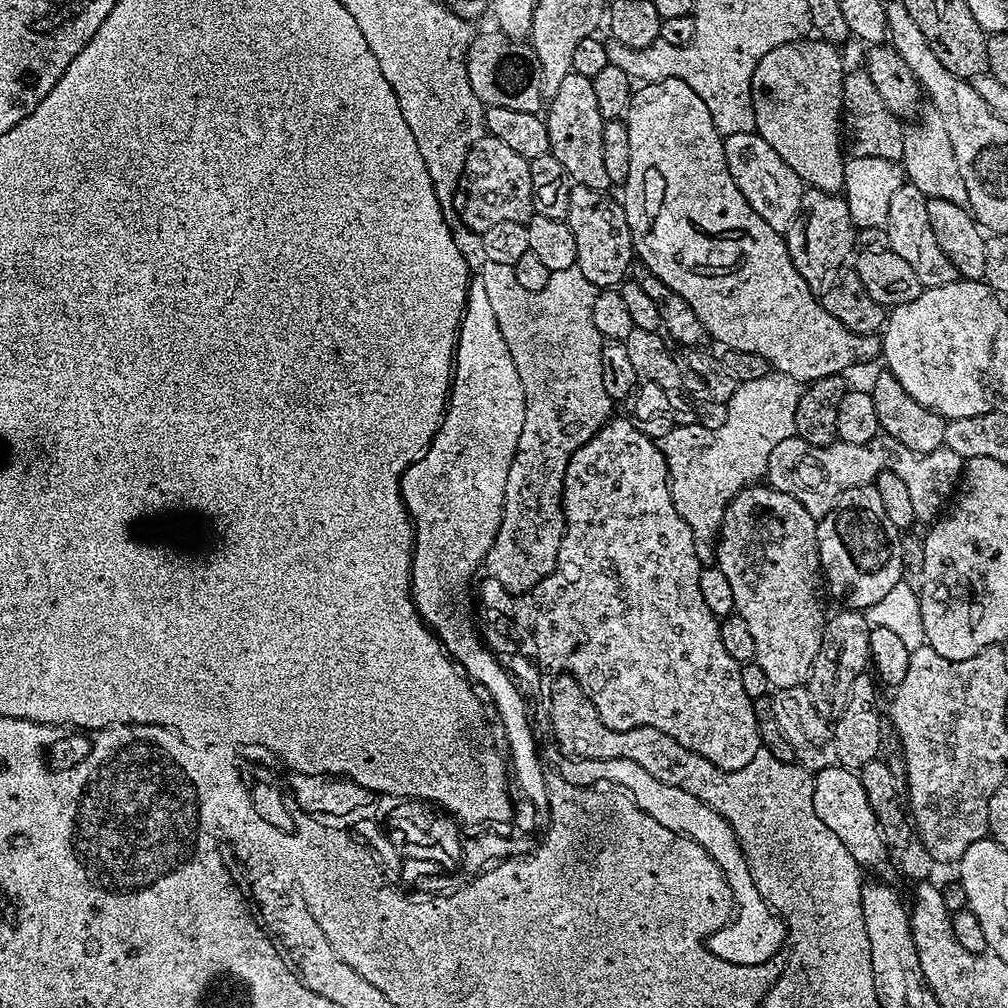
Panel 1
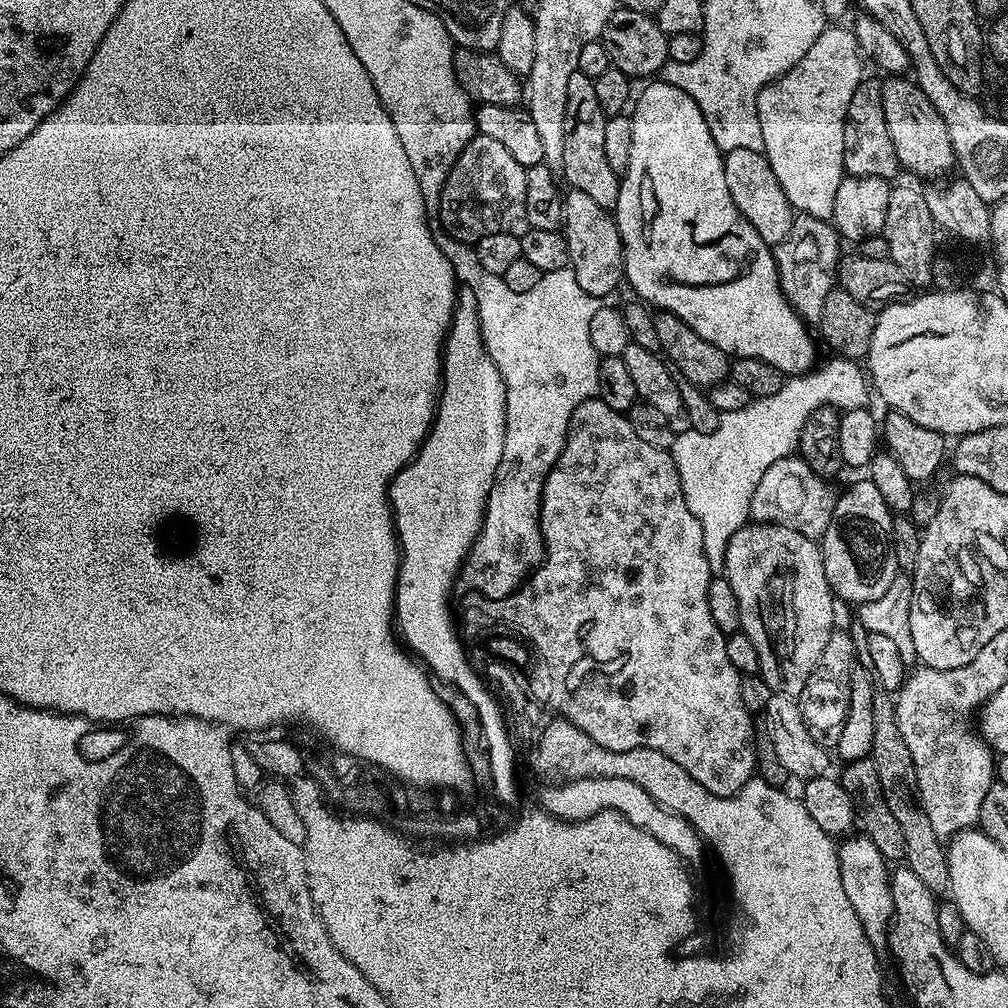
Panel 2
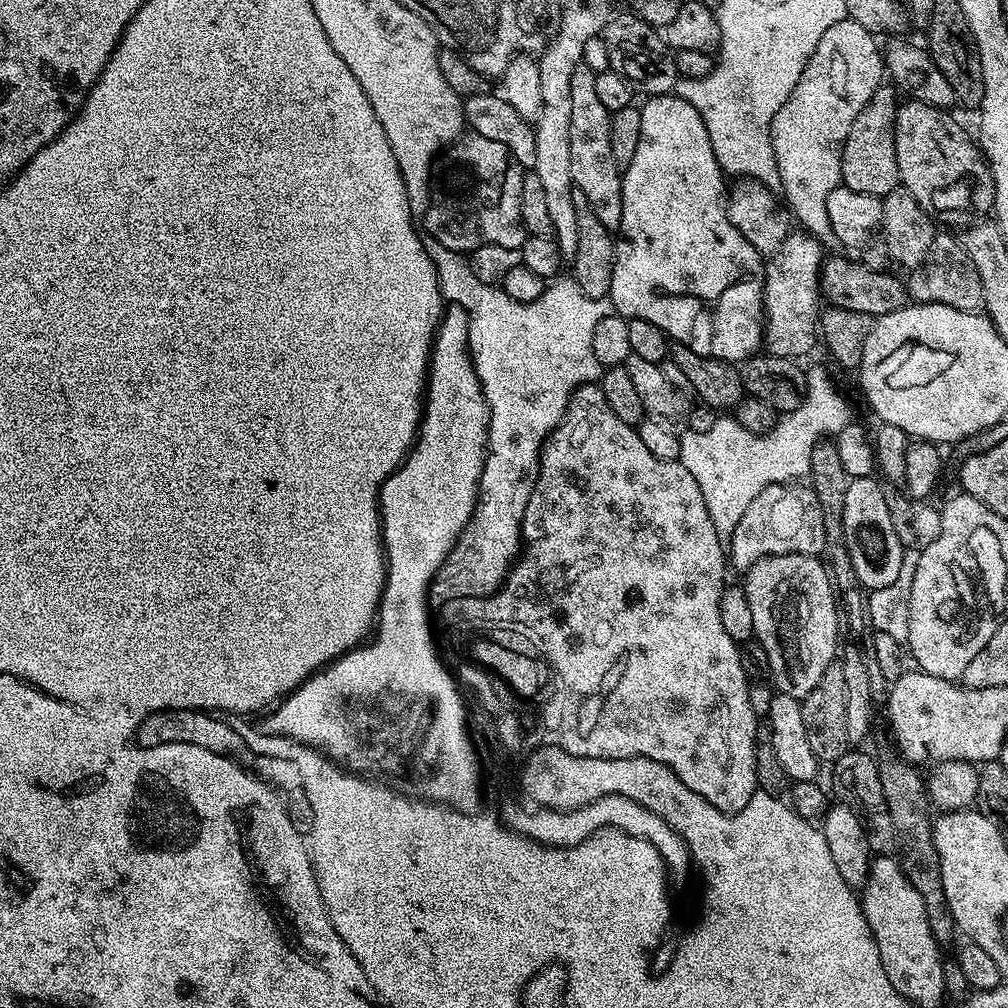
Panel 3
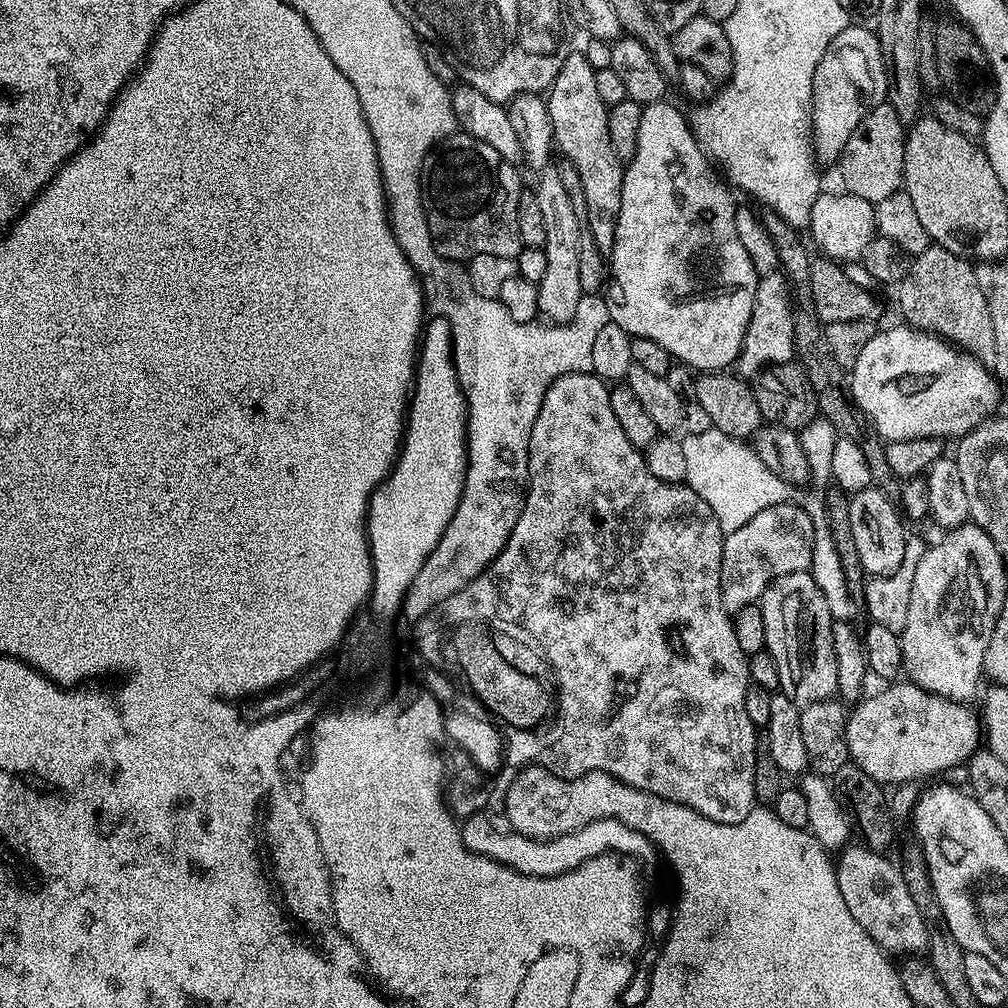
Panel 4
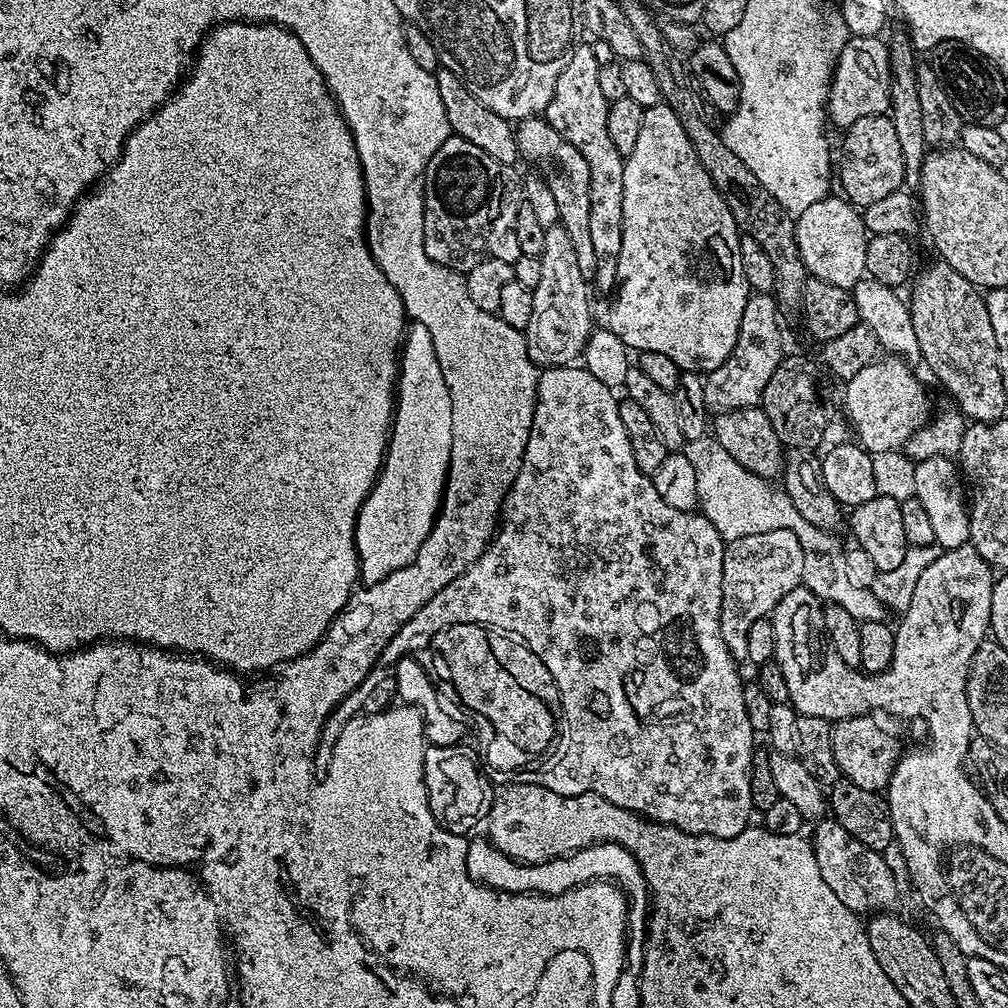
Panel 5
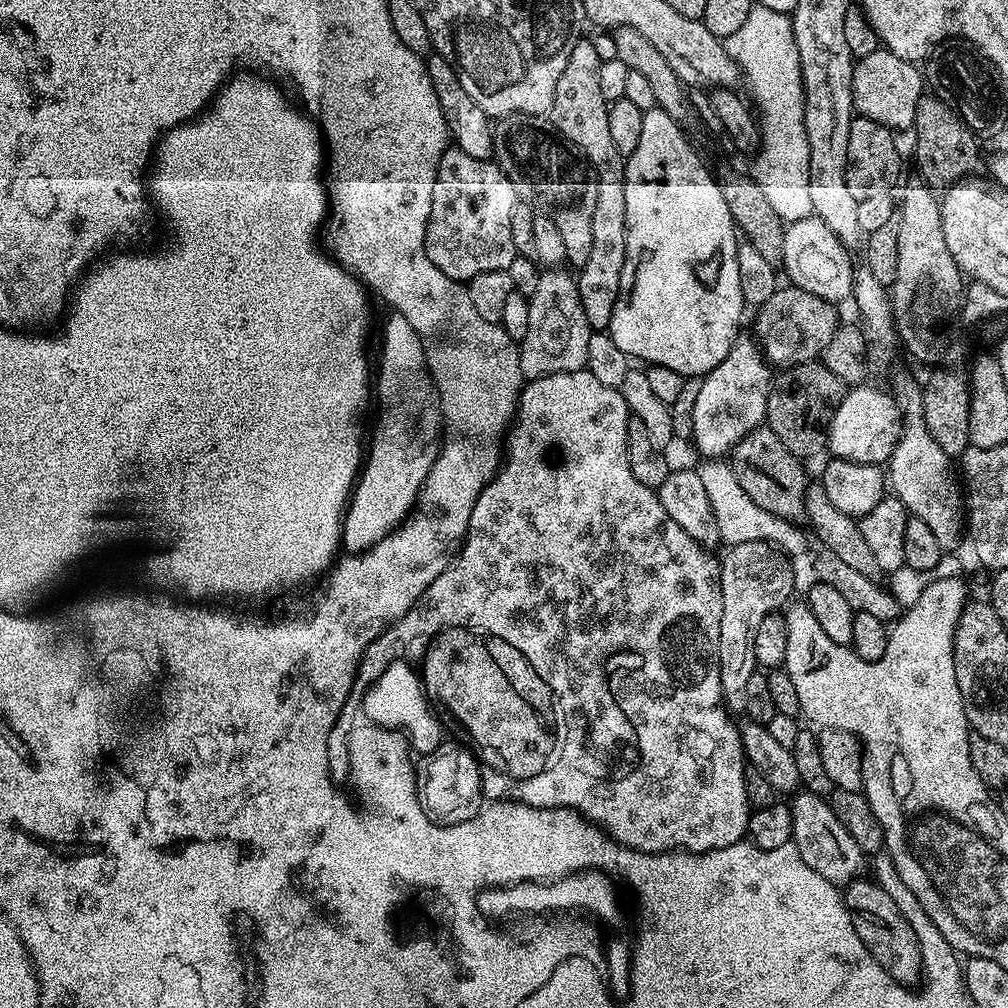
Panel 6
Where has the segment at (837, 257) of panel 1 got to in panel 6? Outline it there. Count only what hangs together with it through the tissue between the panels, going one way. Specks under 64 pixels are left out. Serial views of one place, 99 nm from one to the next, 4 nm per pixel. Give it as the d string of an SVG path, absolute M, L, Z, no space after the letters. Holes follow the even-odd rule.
M741 334L737 336L734 346L730 346L730 354L714 366L700 380L698 398L694 401L694 430L692 431L691 443L696 444L696 448L704 458L724 458L731 453L736 444L746 434L761 427L765 423L768 415L768 395L772 389L774 379L773 369L764 358L764 352L752 334Z

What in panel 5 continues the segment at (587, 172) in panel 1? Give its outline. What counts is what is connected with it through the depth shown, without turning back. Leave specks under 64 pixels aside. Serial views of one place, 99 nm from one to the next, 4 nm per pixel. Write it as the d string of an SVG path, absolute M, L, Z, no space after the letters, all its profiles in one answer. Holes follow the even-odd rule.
M577 43L566 70L558 74L558 86L554 86L554 98L542 113L547 120L590 166L590 238L596 255L596 279L594 288L611 293L616 287L618 274L618 254L622 250L622 174L625 156L618 154L610 133L606 130L606 114L610 101L602 95L598 82L601 64L594 58L591 43Z

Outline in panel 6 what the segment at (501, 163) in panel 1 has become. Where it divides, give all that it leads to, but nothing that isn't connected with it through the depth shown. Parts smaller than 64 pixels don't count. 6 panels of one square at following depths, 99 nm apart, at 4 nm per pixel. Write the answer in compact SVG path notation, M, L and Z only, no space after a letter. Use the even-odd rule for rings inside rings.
M449 146L438 162L438 174L434 182L434 198L430 202L430 218L426 222L426 254L446 278L467 282L478 274L490 270L506 270L518 255L514 237L510 235L510 218L518 202L513 177L502 171L492 160L470 158L462 149Z

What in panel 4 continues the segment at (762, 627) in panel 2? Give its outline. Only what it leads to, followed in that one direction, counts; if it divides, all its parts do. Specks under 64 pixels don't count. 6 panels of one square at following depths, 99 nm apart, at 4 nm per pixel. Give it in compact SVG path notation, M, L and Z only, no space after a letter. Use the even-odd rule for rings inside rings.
M811 571L786 574L770 582L770 586L766 586L758 603L762 610L762 622L766 626L764 647L774 658L774 662L778 662L779 691L801 706L811 704L813 700L833 699L837 695L836 687L838 686L838 670L834 662L834 646L832 645L834 621L830 614L830 606L826 606L826 598Z

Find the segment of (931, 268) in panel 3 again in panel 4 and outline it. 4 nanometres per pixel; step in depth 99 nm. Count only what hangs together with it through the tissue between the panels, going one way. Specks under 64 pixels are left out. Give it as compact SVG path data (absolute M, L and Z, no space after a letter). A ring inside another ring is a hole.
M930 246L909 263L894 292L905 325L947 340L969 356L975 356L985 366L995 361L990 306L986 306L986 294L982 294L982 286L978 286L975 267L965 257L939 246Z

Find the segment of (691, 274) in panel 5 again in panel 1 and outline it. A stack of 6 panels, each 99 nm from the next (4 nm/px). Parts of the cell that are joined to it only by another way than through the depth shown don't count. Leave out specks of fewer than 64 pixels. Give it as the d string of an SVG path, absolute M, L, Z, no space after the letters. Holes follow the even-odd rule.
M666 78L641 83L633 91L632 101L628 103L626 123L630 134L630 170L622 185L624 191L622 203L632 235L632 251L638 257L639 263L645 264L664 285L688 303L690 310L694 310L694 314L700 319L700 325L704 327L705 333L711 339L713 336L718 343L724 344L720 346L733 352L749 352L761 356L779 375L789 376L791 380L801 382L820 380L824 376L838 376L847 373L847 368L852 368L855 364L864 364L875 356L877 359L882 348L881 341L872 334L851 332L833 316L826 314L817 293L809 288L798 274L789 245L787 243L784 245L785 237L779 232L770 230L770 226L766 226L766 222L762 222L762 218L754 214L750 202L742 198L742 190L734 186L734 178L730 178L730 170L726 166L724 137L714 126L714 118L710 118L710 110L706 110L706 102L702 102L702 98L698 98L698 94L694 94L694 90L686 86L686 82L678 78Z

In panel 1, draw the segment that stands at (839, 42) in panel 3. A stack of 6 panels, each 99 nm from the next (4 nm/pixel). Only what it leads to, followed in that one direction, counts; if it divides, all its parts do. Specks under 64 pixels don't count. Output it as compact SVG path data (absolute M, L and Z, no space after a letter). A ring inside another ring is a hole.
M801 38L782 46L774 46L758 62L752 75L752 105L756 119L755 131L774 148L798 174L805 185L818 188L822 192L839 193L844 186L845 157L840 156L840 136L842 140L842 109L840 95L844 85L846 65L840 57L840 48L819 38Z

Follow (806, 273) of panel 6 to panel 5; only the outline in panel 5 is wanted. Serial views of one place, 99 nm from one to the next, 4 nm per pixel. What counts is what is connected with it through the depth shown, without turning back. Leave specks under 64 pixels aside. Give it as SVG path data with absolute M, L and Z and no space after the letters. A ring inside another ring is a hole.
M840 194L826 195L814 202L814 206L806 206L806 210L795 217L795 221L797 246L809 277L851 290L856 282L866 276L866 250L870 233L864 226L861 209L851 204L847 198Z

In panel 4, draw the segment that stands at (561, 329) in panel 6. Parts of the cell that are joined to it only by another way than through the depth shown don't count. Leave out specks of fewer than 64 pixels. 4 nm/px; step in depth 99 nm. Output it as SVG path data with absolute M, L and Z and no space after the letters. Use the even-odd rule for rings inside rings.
M549 166L538 174L540 185L534 188L538 198L538 206L542 209L542 218L546 225L546 274L538 285L538 306L540 316L554 324L567 324L574 318L578 310L578 302L585 295L582 282L578 282L578 250L582 246L582 217L574 210L574 202L570 202L570 194L566 194L566 186L562 186L560 168Z

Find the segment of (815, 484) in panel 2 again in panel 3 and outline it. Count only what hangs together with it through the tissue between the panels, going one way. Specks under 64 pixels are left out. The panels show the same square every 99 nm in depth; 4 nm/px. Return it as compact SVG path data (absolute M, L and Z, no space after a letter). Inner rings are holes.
M796 482L787 484L771 484L746 506L746 514L734 526L734 534L730 538L730 564L741 570L747 570L753 564L757 564L764 556L781 556L782 554L800 554L802 556L819 557L825 551L826 541L824 538L824 515L820 509L820 504L816 501L816 496L812 493L811 487L804 486Z

